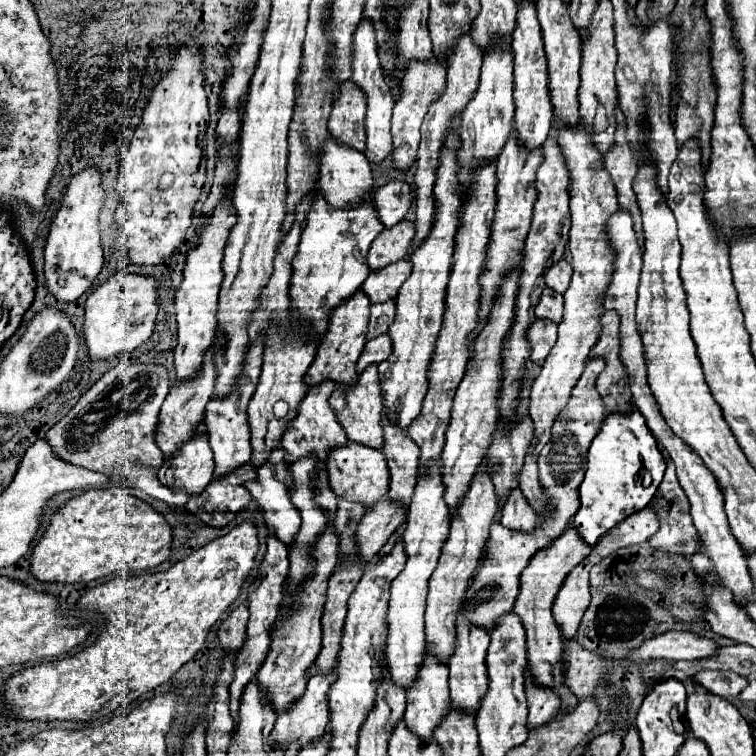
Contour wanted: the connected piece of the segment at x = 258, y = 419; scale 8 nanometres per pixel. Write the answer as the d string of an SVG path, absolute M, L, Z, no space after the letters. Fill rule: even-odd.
M277 328L269 330L269 338L267 338L267 344L265 344L261 378L259 378L255 396L249 402L249 426L251 426L251 446L253 446L253 456L251 456L249 464L255 470L261 468L269 460L269 454L279 446L279 442L285 434L285 428L295 420L299 402L305 398L305 394L309 390L309 386L305 386L305 382L303 382L303 376L305 376L305 370L313 362L315 352L317 352L317 340L315 338L303 340L297 334L291 334L289 338L283 338ZM279 400L287 402L287 406L289 406L287 416L281 418L281 420L275 418L275 412L273 412L273 406Z

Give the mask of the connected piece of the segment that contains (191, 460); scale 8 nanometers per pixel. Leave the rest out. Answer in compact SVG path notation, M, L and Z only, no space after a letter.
M193 436L189 442L185 442L181 446L181 450L171 458L171 460L165 460L157 478L159 482L163 482L169 490L183 490L187 492L189 496L193 494L201 494L209 482L213 480L213 450L207 442L205 436Z

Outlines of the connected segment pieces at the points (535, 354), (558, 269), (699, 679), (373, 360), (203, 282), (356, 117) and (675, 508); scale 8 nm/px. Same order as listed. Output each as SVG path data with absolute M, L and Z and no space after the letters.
M535 320L533 328L529 328L529 344L531 344L531 360L539 366L543 366L545 358L549 356L551 346L557 340L557 326L553 322Z
M563 258L561 262L557 262L555 266L551 266L545 274L545 284L551 288L551 290L557 290L559 294L565 294L565 290L569 288L569 282L571 282L571 274L573 274L573 268L569 266L569 262Z
M701 670L691 678L691 682L705 686L711 694L717 694L725 700L735 700L741 694L741 690L749 684L745 676L719 670Z
M381 334L373 340L369 340L359 356L359 362L357 362L357 372L363 372L369 364L379 364L383 360L387 360L391 354L391 346L389 346L389 338L387 334Z
M221 200L215 214L209 218L209 224L201 232L201 242L197 248L189 250L183 282L175 294L175 310L177 310L177 324L179 324L179 344L175 346L175 376L177 380L191 380L197 376L203 364L203 354L215 340L217 328L217 296L223 282L221 258L223 248L229 236L229 230L235 222L235 214L231 212L233 204Z
M343 82L339 98L333 102L329 134L333 140L365 152L365 94L353 82Z
M667 458L667 470L665 470L665 478L663 482L659 484L659 490L655 494L655 500L651 504L655 510L657 510L657 516L659 516L659 522L661 522L661 528L649 538L649 544L653 548L663 548L667 552L677 552L677 554L683 554L683 556L691 556L693 552L699 550L699 542L697 542L697 530L693 530L691 526L691 518L689 518L689 502L677 482L677 474L673 470L673 462L669 462Z

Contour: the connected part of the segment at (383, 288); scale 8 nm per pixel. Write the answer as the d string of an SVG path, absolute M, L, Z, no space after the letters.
M401 260L401 262L389 264L385 270L371 272L361 286L361 290L365 290L365 296L369 298L369 302L379 304L379 302L397 298L397 290L409 278L409 266L411 266L411 262Z

